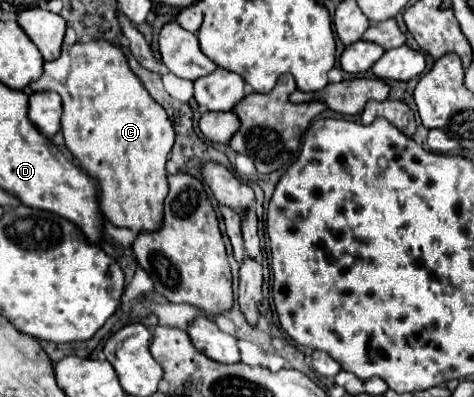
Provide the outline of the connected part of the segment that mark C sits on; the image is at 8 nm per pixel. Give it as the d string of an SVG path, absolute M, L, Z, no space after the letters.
M89 40L73 46L63 44L61 56L53 62L43 64L43 74L37 82L31 82L33 92L53 90L63 100L61 132L65 136L67 150L77 158L79 166L97 182L97 196L103 216L119 228L129 228L135 234L155 232L163 224L163 200L167 196L167 174L165 162L173 148L175 132L163 110L137 76L127 66L127 58L111 42Z

